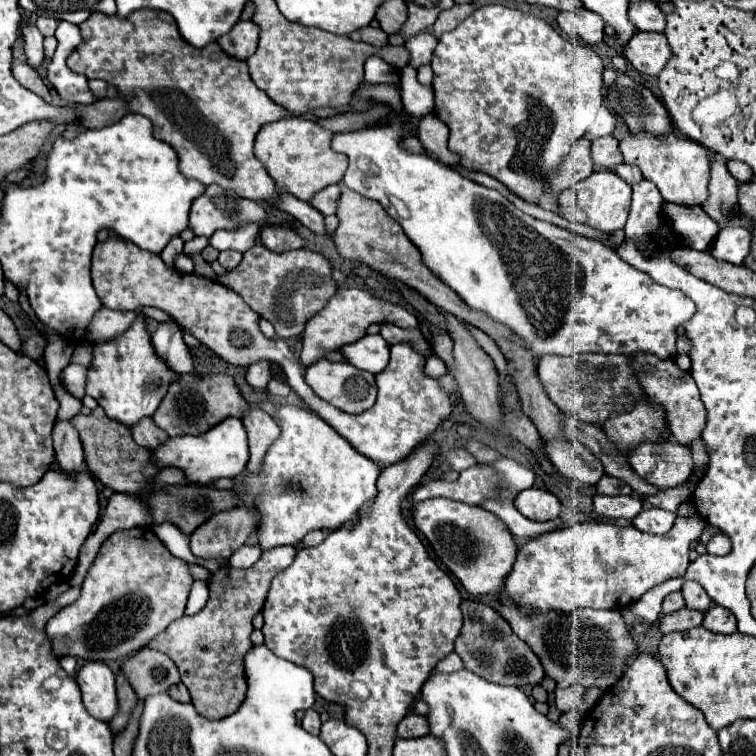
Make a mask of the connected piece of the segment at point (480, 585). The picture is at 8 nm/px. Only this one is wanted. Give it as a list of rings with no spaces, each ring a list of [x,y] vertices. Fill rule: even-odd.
[[[451,499],[421,501],[415,503],[415,525],[429,539],[435,555],[443,561],[443,565],[473,595],[499,591],[503,579],[513,569],[517,557],[513,535],[507,531],[507,527],[503,527],[503,523],[499,523],[499,519],[495,519],[489,511],[483,511],[479,505],[455,503]]]

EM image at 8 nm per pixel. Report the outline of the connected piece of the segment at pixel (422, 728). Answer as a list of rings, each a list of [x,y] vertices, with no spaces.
[[[407,715],[397,725],[397,737],[401,737],[401,739],[423,737],[427,733],[429,733],[427,717],[421,717],[421,715]]]

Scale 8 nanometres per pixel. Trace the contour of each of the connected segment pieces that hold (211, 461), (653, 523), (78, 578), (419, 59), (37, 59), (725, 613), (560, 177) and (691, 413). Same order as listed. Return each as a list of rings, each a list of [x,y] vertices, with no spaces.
[[[225,419],[223,423],[219,423],[219,427],[213,427],[211,431],[207,431],[207,435],[199,435],[199,437],[187,435],[183,439],[169,439],[163,451],[153,453],[153,459],[159,463],[159,467],[171,465],[171,467],[183,469],[187,479],[199,485],[209,485],[213,479],[221,477],[235,479],[237,475],[243,473],[249,461],[247,435],[241,419]]]
[[[643,509],[635,519],[633,525],[643,533],[655,533],[663,535],[673,527],[673,513],[663,509]]]
[[[113,493],[97,529],[87,537],[87,543],[83,543],[83,547],[79,551],[75,575],[71,575],[69,583],[75,587],[81,587],[85,573],[91,567],[101,543],[109,535],[113,535],[115,531],[143,527],[143,525],[151,525],[151,519],[147,519],[147,511],[143,511],[143,507],[139,507],[139,503],[135,503],[135,499],[127,499],[127,495]]]
[[[425,29],[425,31],[413,35],[411,39],[407,39],[403,47],[409,51],[409,65],[415,69],[429,65],[435,45],[437,45],[437,37],[431,29]]]
[[[23,25],[23,39],[25,39],[25,55],[27,63],[31,67],[39,67],[45,59],[45,49],[43,49],[43,35],[35,25]]]
[[[715,605],[705,613],[703,627],[713,631],[713,633],[735,633],[737,631],[737,619],[729,609]]]
[[[579,139],[573,143],[571,153],[565,157],[565,163],[561,163],[559,173],[551,179],[549,189],[553,193],[561,193],[575,183],[587,179],[593,173],[593,161],[591,161],[591,141]]]
[[[635,355],[635,373],[639,375],[639,381],[643,383],[651,403],[653,405],[657,403],[659,407],[663,407],[671,437],[681,445],[691,445],[693,441],[697,441],[707,423],[707,411],[699,399],[699,391],[691,373],[681,371],[671,359],[661,361],[661,359],[655,359],[653,355]]]

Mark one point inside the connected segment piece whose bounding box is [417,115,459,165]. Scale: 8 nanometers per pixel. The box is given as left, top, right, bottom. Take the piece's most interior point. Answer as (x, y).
(431, 131)

